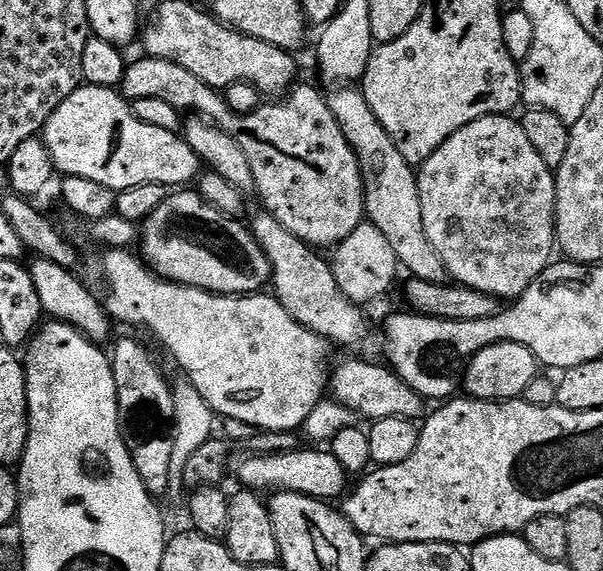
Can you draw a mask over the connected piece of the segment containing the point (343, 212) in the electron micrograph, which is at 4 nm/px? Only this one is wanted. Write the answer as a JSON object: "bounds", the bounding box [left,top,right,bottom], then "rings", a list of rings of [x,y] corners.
{"bounds":[118,56,365,248],"rings":[[[140,56],[137,62],[129,61],[125,65],[124,79],[120,81],[118,90],[129,103],[147,98],[166,100],[166,104],[170,104],[175,110],[198,114],[214,123],[222,132],[234,136],[252,165],[256,194],[264,197],[263,209],[268,210],[278,220],[278,224],[282,224],[282,228],[294,232],[294,236],[301,238],[308,246],[335,248],[365,221],[362,172],[354,148],[350,148],[342,128],[338,128],[334,112],[330,112],[327,97],[323,93],[320,95],[312,86],[300,85],[293,85],[279,100],[265,101],[248,114],[236,114],[228,107],[221,91],[194,76],[194,72],[186,72],[182,64]]]}

